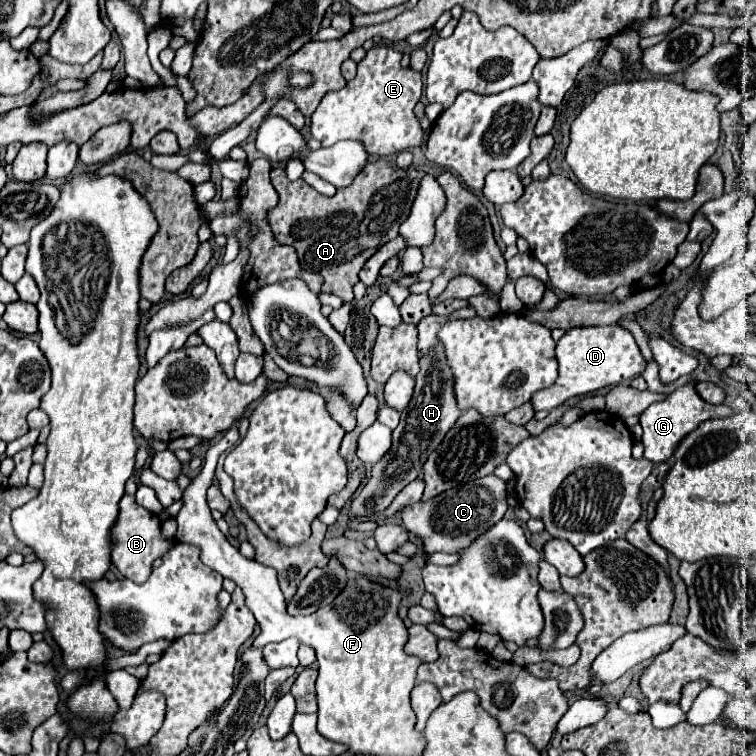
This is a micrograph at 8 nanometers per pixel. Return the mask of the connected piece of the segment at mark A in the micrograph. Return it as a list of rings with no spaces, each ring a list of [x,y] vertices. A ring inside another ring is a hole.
[[[377,160],[365,164],[365,168],[357,174],[351,186],[339,188],[333,198],[327,198],[313,190],[305,180],[291,182],[283,170],[283,166],[275,166],[271,170],[271,182],[279,194],[279,204],[269,210],[269,224],[273,228],[275,240],[279,244],[289,244],[297,250],[297,256],[301,260],[301,266],[309,272],[319,272],[325,278],[323,292],[337,294],[345,302],[353,300],[353,286],[359,282],[359,270],[363,264],[379,250],[379,246],[387,244],[395,236],[399,236],[399,226],[407,220],[411,212],[411,198],[415,200],[419,184],[423,180],[425,172],[417,170],[413,166],[409,168],[393,168],[387,160]]]

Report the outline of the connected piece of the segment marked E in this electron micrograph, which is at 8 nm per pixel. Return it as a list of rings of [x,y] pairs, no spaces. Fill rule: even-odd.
[[[371,48],[359,62],[357,76],[347,82],[345,88],[329,92],[313,112],[313,138],[317,138],[325,148],[342,140],[356,140],[365,146],[367,154],[373,156],[391,156],[421,146],[425,136],[413,112],[423,94],[421,72],[403,68],[401,58],[403,54],[393,48]]]

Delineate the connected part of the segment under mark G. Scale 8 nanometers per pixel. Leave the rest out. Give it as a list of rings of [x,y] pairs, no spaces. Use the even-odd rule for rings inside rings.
[[[693,384],[681,386],[675,392],[671,392],[663,402],[655,402],[651,404],[643,414],[641,414],[641,426],[643,426],[643,446],[645,446],[645,458],[651,460],[653,464],[661,464],[667,462],[677,446],[681,444],[681,440],[693,432],[701,422],[711,420],[711,418],[727,418],[733,416],[733,408],[731,406],[715,406],[715,404],[707,404],[705,400],[701,400],[695,394]]]

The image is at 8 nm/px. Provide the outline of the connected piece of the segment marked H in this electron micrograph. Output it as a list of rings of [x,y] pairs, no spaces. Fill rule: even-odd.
[[[467,306],[451,316],[427,316],[419,322],[419,362],[421,370],[417,374],[415,394],[407,408],[401,412],[401,424],[393,430],[393,444],[387,454],[371,468],[371,476],[363,486],[361,494],[351,502],[349,518],[357,516],[375,516],[389,508],[393,498],[413,480],[419,478],[427,456],[439,446],[439,442],[449,432],[451,424],[457,422],[461,410],[457,408],[457,400],[453,400],[453,374],[449,374],[449,364],[445,364],[445,356],[441,352],[441,344],[437,344],[437,328],[451,318],[473,318],[477,316],[475,308]]]

